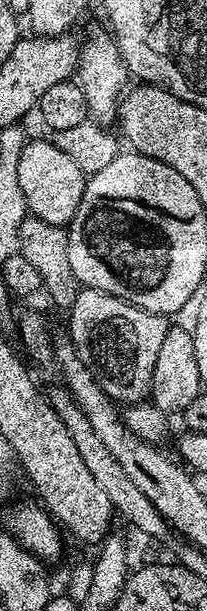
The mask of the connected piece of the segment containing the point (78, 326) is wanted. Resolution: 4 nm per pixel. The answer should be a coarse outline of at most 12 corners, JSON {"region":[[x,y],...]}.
{"region":[[82,287],[68,339],[118,405],[142,403],[171,324]]}

